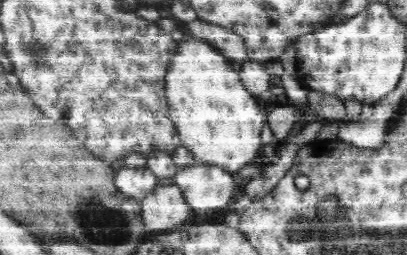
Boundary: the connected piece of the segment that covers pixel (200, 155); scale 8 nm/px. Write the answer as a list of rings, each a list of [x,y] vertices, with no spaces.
[[[186,37],[179,42],[179,49],[171,58],[171,68],[165,78],[165,95],[169,104],[169,117],[179,135],[185,149],[192,152],[196,161],[220,166],[220,168],[234,173],[250,164],[260,148],[262,128],[266,121],[266,113],[258,106],[254,95],[247,90],[240,81],[238,70],[228,64],[228,58],[212,47],[209,43],[196,38]]]

